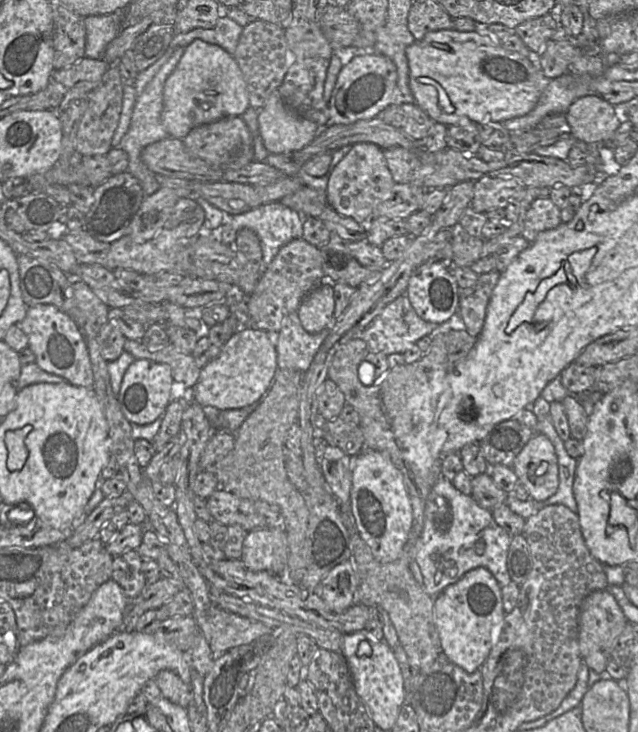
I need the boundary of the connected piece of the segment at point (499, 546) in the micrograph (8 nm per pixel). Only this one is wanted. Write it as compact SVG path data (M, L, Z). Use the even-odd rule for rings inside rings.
M441 476L427 498L424 527L414 554L423 575L425 592L435 599L448 586L478 567L488 569L501 588L507 586L512 581L507 568L512 537L496 523L492 511L482 508L472 496L463 494L451 481ZM478 538L486 541L482 555L474 550Z

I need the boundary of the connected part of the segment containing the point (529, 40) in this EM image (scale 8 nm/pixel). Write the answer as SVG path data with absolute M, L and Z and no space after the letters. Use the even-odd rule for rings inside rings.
M548 13L521 23L515 28L515 31L526 47L540 56L547 42L552 40L556 29L557 23L553 14Z

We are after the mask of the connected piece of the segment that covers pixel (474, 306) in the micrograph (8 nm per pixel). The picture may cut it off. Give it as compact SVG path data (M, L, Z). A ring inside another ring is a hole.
M498 270L480 274L474 285L460 290L458 314L465 329L474 337L482 331L486 309L500 274Z

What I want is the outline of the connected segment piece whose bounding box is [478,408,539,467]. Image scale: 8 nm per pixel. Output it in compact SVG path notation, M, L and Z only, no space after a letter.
M526 408L511 419L496 424L478 445L487 463L512 467L517 455L538 432L536 412Z

